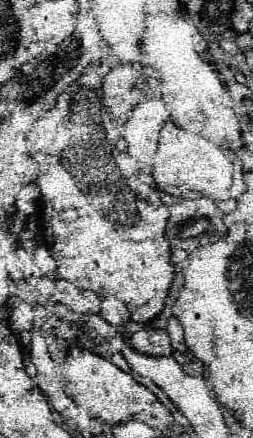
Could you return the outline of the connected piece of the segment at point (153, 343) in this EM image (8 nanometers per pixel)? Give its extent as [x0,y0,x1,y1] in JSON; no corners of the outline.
[130,328,170,356]

